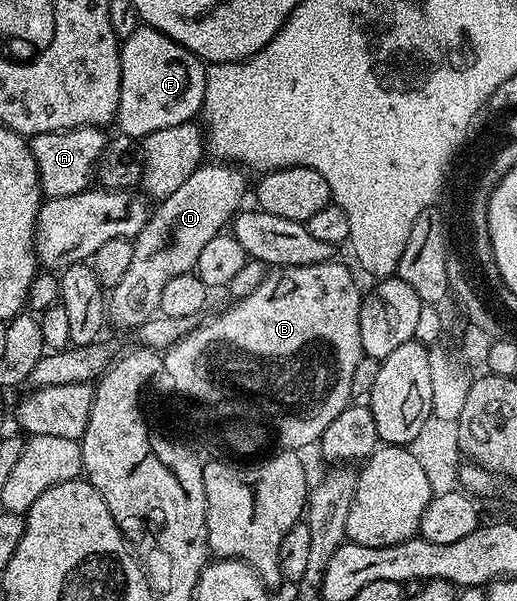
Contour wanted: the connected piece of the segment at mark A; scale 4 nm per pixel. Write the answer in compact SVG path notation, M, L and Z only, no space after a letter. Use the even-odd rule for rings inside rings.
M73 128L67 132L49 132L29 137L30 152L38 163L38 183L47 197L64 198L91 187L98 159L106 148L107 133L100 128Z

